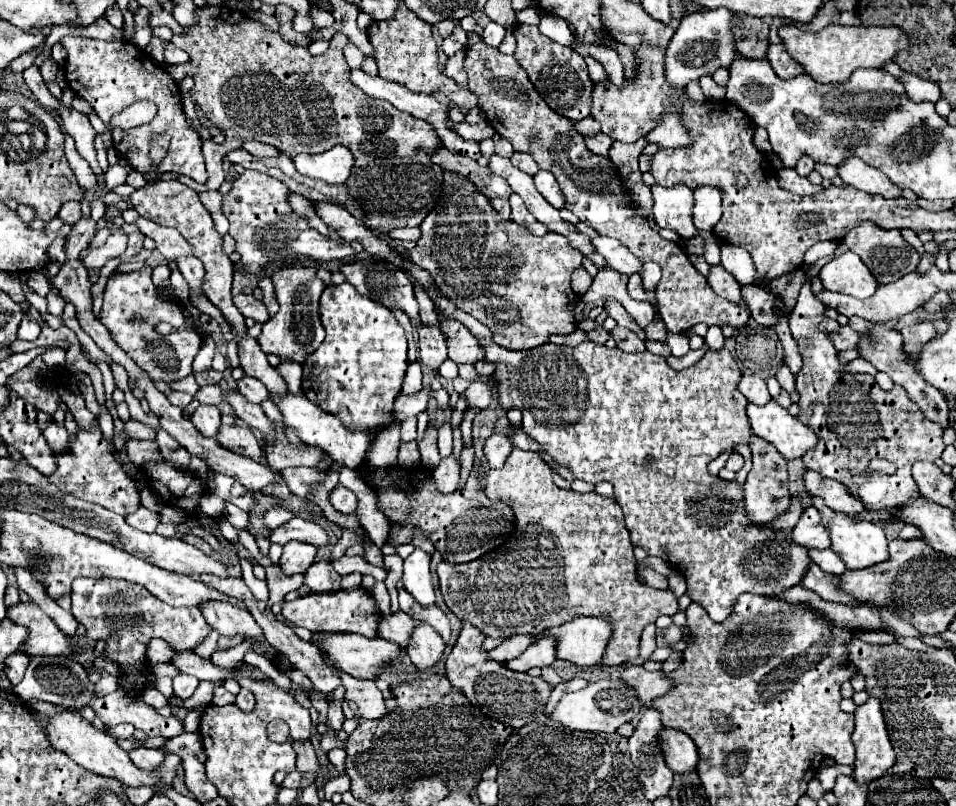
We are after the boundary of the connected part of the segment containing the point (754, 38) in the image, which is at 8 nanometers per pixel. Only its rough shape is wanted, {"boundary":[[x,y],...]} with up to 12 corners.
{"boundary":[[735,14],[731,22],[739,54],[767,56],[769,24]]}

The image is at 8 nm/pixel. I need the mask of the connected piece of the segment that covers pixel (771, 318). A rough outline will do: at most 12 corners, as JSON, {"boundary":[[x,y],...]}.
{"boundary":[[743,286],[751,318],[775,326],[783,302],[761,286]]}

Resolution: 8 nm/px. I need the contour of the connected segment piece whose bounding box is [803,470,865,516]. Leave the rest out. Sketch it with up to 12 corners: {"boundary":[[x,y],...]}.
{"boundary":[[805,472],[805,488],[831,510],[863,512],[843,484],[817,472]]}

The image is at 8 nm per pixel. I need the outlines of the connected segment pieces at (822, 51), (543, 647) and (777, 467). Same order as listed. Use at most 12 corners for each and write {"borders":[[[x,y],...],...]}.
{"borders":[[[779,28],[783,46],[821,84],[881,68],[909,40],[899,28]],[[541,638],[505,666],[515,672],[551,666],[555,640]],[[751,434],[753,468],[743,484],[753,524],[791,504],[787,460]]]}

